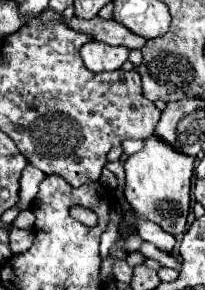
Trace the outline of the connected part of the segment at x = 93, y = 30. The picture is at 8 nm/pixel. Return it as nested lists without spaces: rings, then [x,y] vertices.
[[[74,16],[68,26],[74,30],[80,30],[80,32],[88,32],[94,36],[94,40],[106,42],[110,46],[126,46],[130,50],[142,50],[142,46],[146,44],[146,38],[130,32],[116,20],[102,20],[98,16],[94,16],[90,20],[80,20]]]

